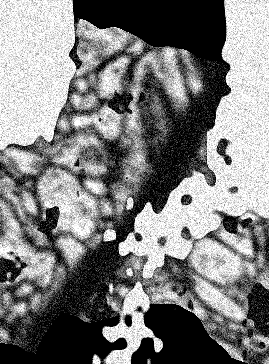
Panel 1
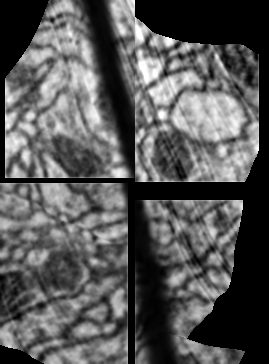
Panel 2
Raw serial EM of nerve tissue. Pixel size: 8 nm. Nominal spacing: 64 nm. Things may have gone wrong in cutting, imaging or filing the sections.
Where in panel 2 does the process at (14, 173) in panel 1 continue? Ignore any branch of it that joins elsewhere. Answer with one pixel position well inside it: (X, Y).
(99, 314)

